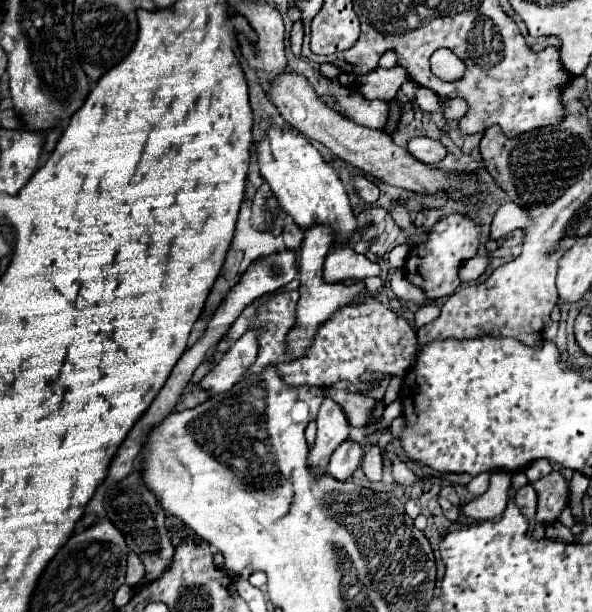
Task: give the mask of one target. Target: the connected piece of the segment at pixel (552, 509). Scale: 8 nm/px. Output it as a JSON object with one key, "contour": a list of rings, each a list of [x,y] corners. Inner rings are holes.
{"contour":[[[554,470],[552,474],[532,482],[532,486],[538,492],[536,522],[552,524],[568,504],[568,482],[566,482],[566,478],[558,470]]]}

